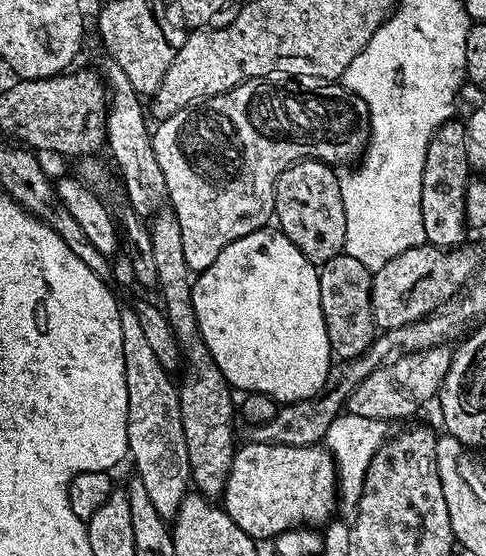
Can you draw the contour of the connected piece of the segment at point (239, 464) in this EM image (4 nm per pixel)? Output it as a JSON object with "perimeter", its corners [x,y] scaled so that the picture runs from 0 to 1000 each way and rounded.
{"perimeter":[[[510,795],[498,802],[479,818],[459,914],[508,962],[566,969],[593,951],[667,946],[687,928],[681,910],[660,908],[695,878],[693,842],[673,806],[658,799],[586,802],[558,795]]]}

